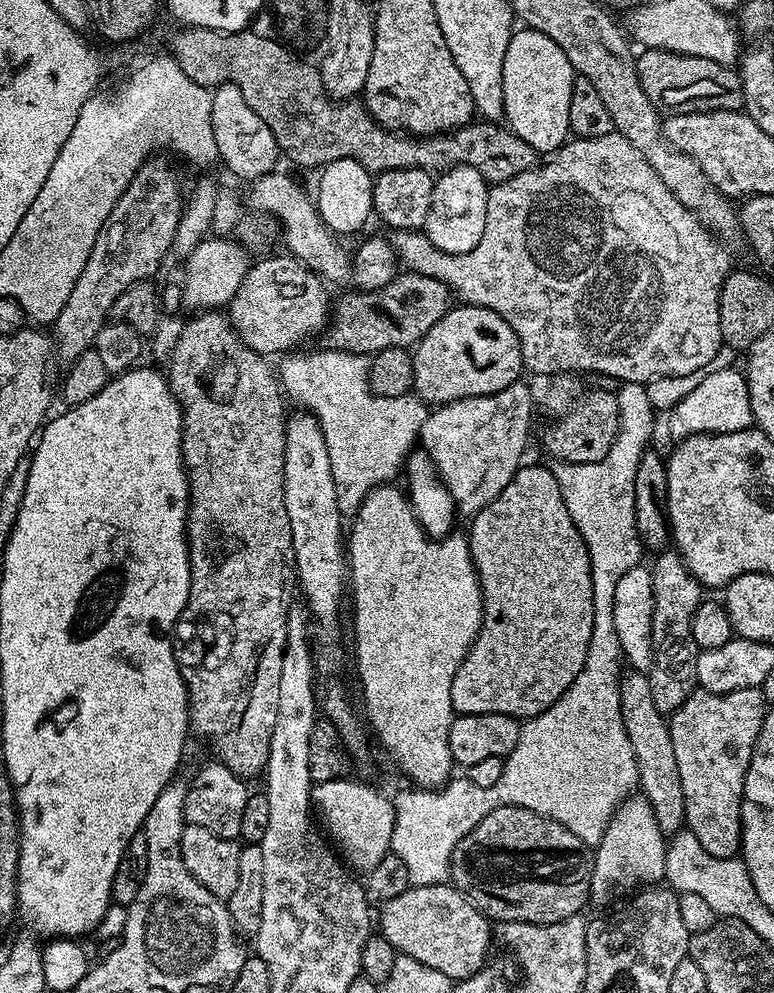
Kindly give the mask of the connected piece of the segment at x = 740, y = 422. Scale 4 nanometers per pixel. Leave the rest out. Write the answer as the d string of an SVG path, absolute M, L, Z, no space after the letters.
M720 368L717 372L711 372L704 374L709 376L699 377L701 380L673 406L672 413L668 416L668 428L676 435L677 441L682 441L688 436L741 432L753 427L752 407L745 373L735 372L732 368Z

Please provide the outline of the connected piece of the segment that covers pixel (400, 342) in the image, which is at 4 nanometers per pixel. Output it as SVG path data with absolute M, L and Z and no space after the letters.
M404 270L392 281L374 292L353 290L330 308L330 323L323 329L324 348L339 352L356 352L368 356L383 348L400 347L411 349L420 343L434 322L438 322L454 306L454 293L438 278Z

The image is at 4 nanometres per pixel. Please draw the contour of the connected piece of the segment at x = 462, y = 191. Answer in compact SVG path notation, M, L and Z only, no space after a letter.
M459 164L439 173L435 182L434 198L423 231L440 252L449 252L455 256L466 254L474 250L474 246L478 246L482 230L486 230L486 202L490 185L469 164Z

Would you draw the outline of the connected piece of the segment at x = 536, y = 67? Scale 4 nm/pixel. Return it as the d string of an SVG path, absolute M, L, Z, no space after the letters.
M527 26L513 31L504 69L504 120L510 131L518 138L522 138L522 142L526 142L538 154L551 154L569 139L570 94L573 79L570 58L562 54L562 46L558 46L554 38L546 38L546 34Z

